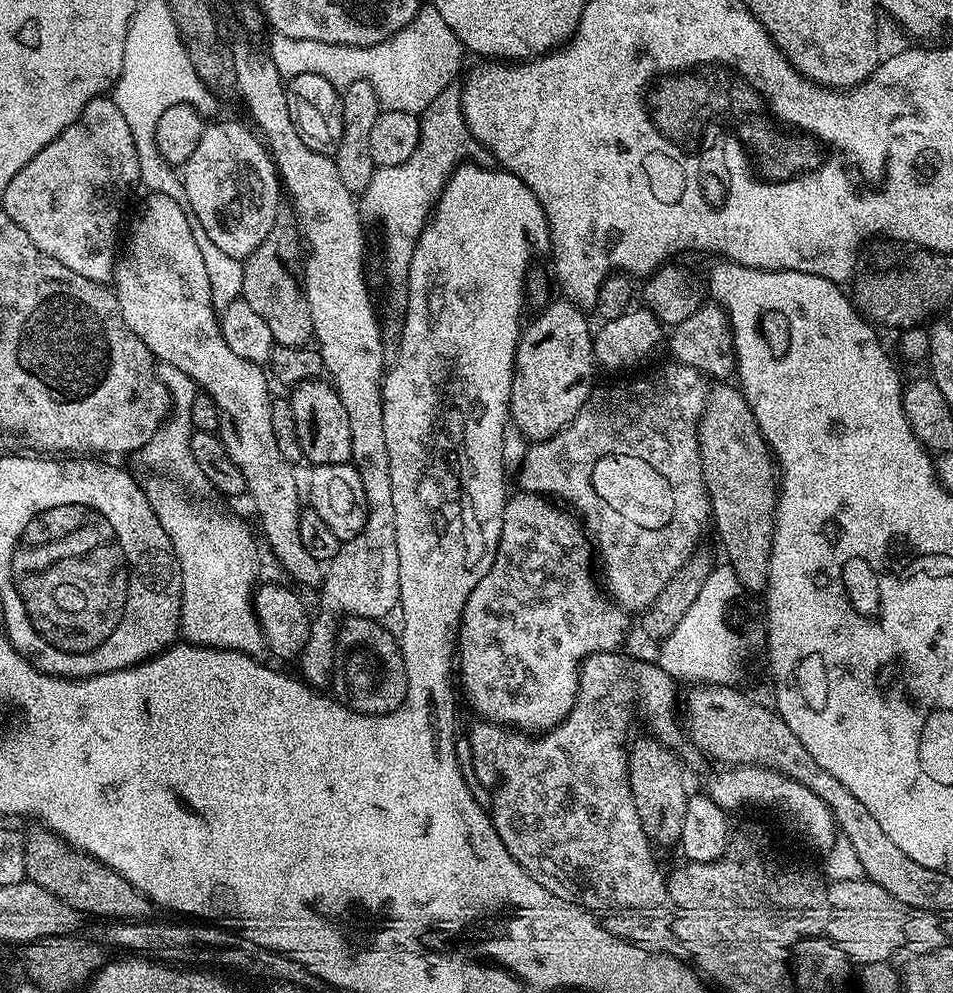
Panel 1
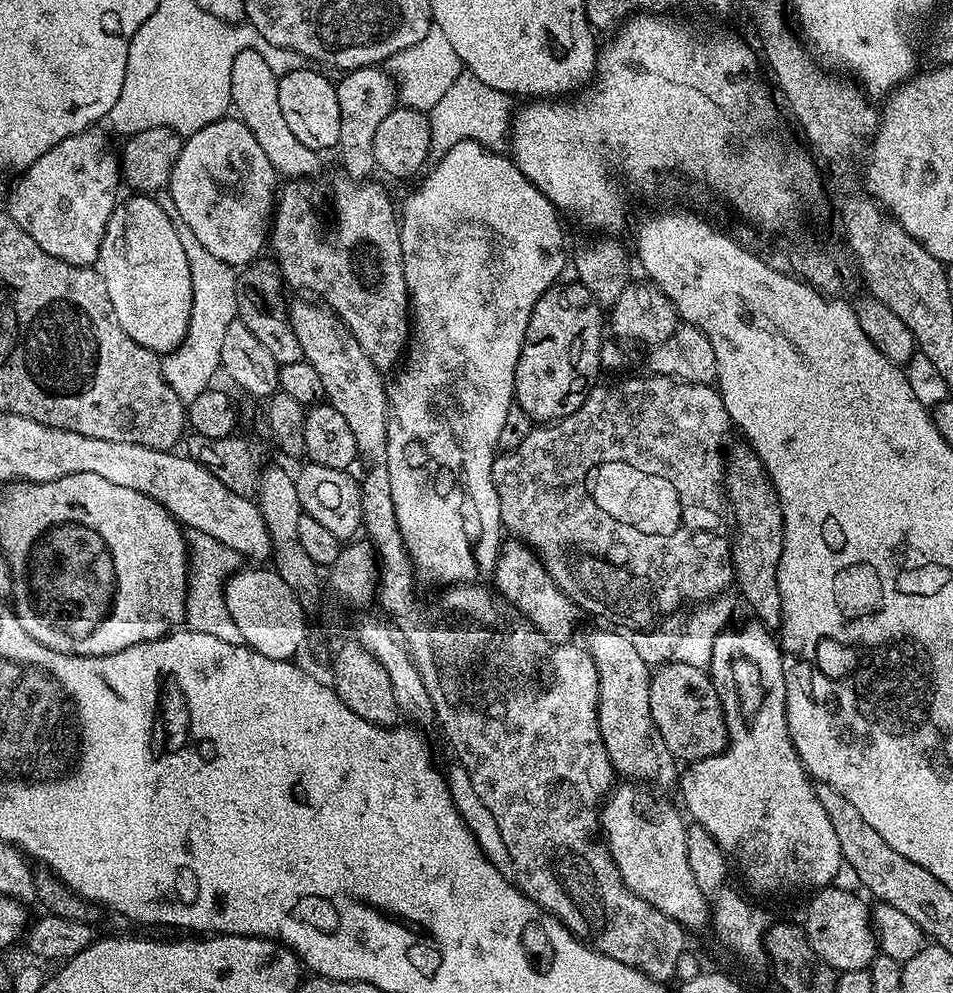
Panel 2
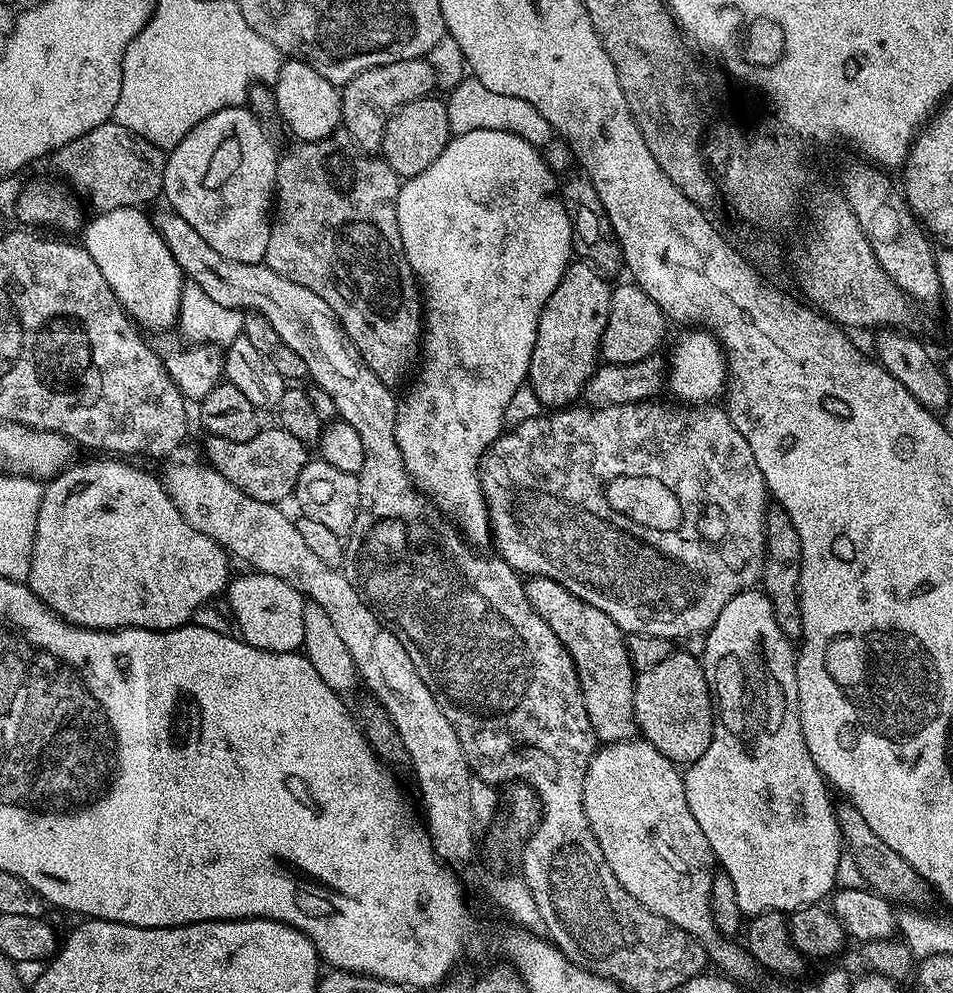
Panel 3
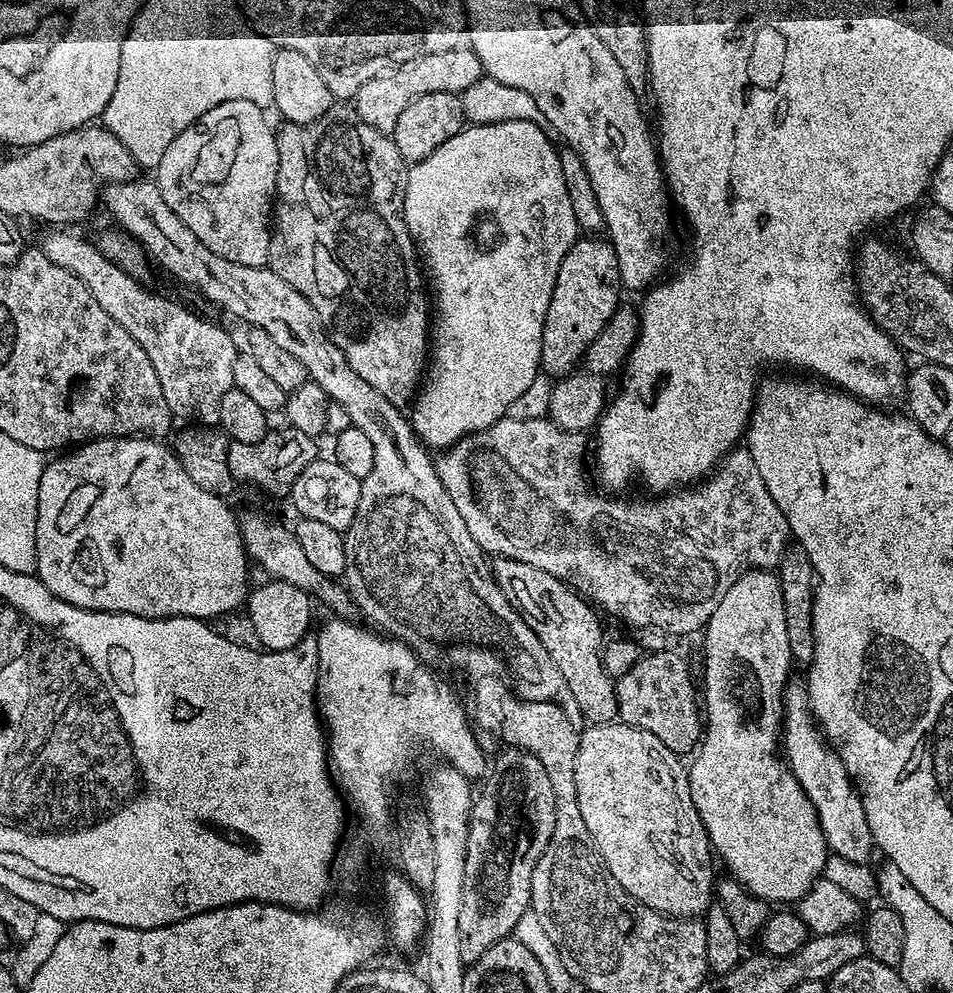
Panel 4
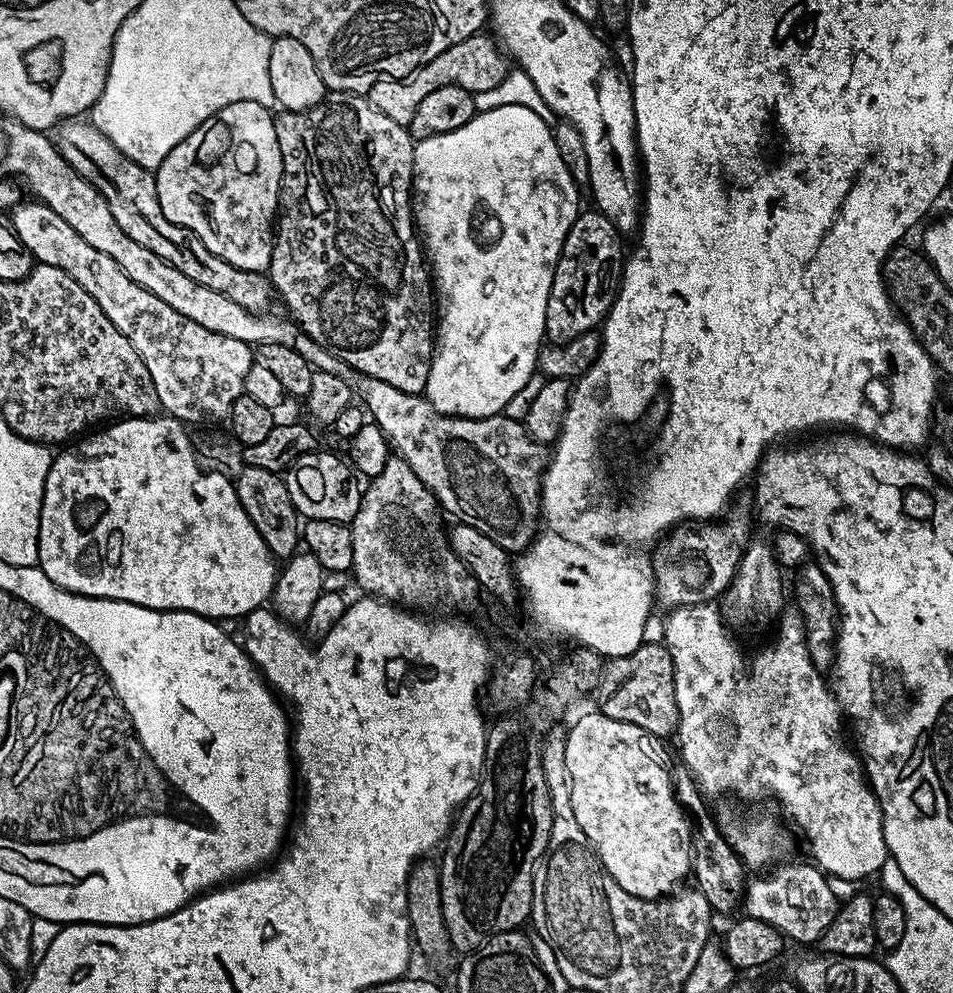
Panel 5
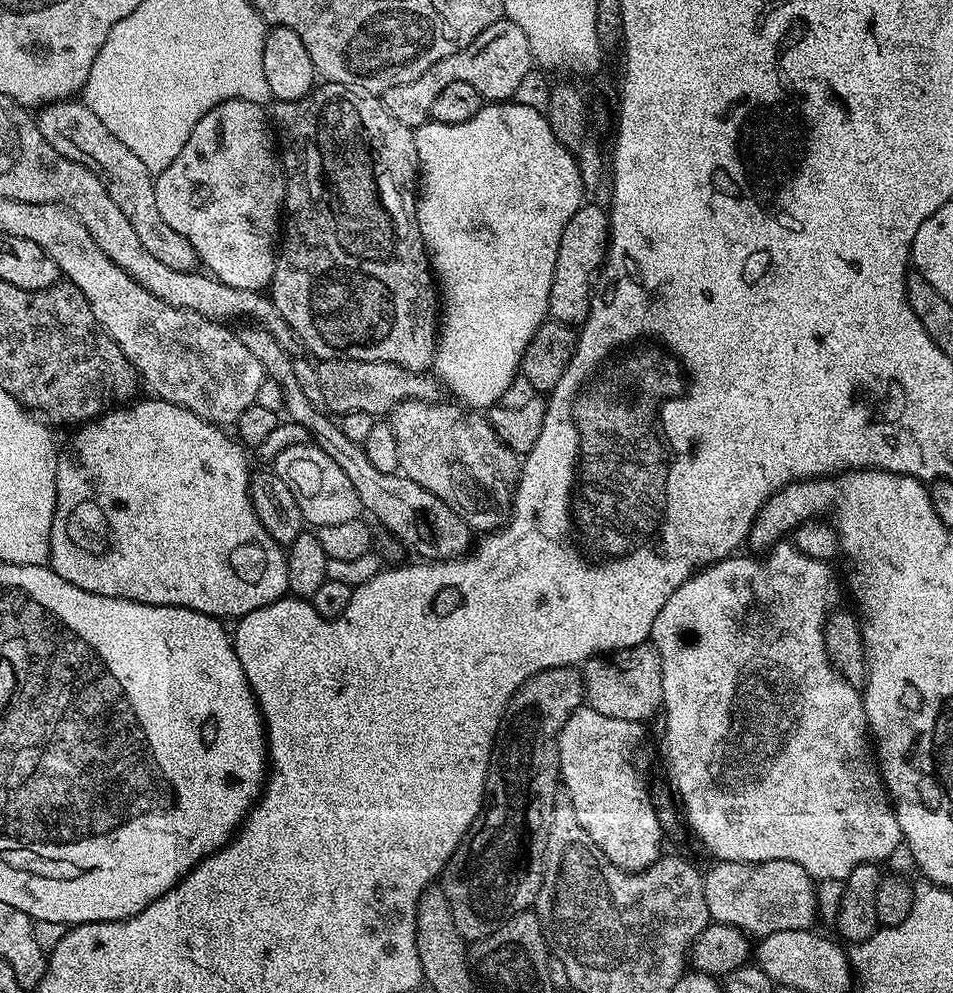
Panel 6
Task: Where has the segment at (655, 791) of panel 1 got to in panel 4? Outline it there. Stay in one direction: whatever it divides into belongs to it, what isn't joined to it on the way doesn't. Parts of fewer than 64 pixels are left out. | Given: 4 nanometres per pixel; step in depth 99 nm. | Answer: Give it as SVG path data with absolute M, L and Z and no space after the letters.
M496 556L490 567L492 577L515 604L526 626L530 626L530 630L538 634L538 642L546 646L546 654L550 654L554 666L558 666L558 674L566 678L566 686L570 686L570 694L574 694L574 702L578 702L585 721L592 724L613 723L618 716L618 698L613 677L603 666L601 652L606 636L600 625L601 613L571 585L546 574L546 570L538 570L538 566Z

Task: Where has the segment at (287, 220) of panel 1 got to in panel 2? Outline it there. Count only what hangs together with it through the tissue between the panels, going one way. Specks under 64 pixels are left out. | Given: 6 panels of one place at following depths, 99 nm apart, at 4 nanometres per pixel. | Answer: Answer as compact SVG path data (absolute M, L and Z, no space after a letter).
M257 258L253 260L239 273L236 282L238 318L242 322L246 322L246 326L253 331L254 336L258 338L258 342L262 342L262 346L266 346L266 350L270 350L270 354L274 354L277 364L298 362L304 359L302 342L298 342L288 317L290 300L284 297L284 292L286 293L284 278L275 259L264 259Z

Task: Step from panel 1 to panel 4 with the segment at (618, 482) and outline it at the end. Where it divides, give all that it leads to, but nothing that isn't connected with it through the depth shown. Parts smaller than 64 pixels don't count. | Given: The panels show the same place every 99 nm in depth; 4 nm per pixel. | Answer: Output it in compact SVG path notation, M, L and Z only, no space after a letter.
M505 416L504 419L494 422L486 430L475 432L473 436L464 436L451 448L441 451L435 457L434 463L442 486L446 486L446 494L450 494L450 498L454 498L454 506L458 506L458 514L462 514L462 519L466 522L466 530L470 530L474 542L478 542L478 546L484 549L485 553L514 558L518 562L538 566L538 570L546 570L546 574L552 574L567 582L576 592L583 594L593 605L599 606L605 613L607 613L606 611L613 612L618 619L625 620L626 623L633 624L636 628L661 628L662 631L673 632L676 636L684 636L687 632L697 631L696 633L699 633L707 625L710 614L714 614L719 602L725 597L726 590L729 590L738 578L752 569L775 569L784 559L784 553L790 547L788 523L778 502L774 498L770 498L770 490L766 486L766 482L762 482L762 474L747 447L733 448L716 465L711 475L699 481L695 486L684 486L679 490L648 498L652 500L612 498L608 508L604 508L603 502L588 489L588 484L584 481L584 439L585 437L581 433L562 430L547 418L518 421L517 418Z

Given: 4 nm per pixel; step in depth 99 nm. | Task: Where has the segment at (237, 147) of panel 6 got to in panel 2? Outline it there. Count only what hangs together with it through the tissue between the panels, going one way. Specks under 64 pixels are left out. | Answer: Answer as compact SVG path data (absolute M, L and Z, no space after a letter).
M239 118L215 120L210 126L198 130L184 140L182 154L174 162L172 177L168 179L167 195L172 195L171 207L176 207L175 215L183 224L194 230L198 242L222 262L233 266L247 266L265 251L266 241L270 236L270 225L274 219L274 201L278 196L278 174L270 166L262 146L254 134Z

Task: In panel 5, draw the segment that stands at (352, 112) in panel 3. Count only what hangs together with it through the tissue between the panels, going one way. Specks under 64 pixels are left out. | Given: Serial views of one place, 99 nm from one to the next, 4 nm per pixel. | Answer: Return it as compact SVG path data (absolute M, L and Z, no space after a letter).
M477 34L450 46L450 50L442 50L438 58L422 65L417 72L404 76L401 80L379 80L366 93L366 98L386 118L394 118L394 122L408 126L414 118L414 110L419 104L442 86L462 86L462 90L473 94L482 90L490 90L498 86L510 71L510 60L502 51L499 43L491 35Z

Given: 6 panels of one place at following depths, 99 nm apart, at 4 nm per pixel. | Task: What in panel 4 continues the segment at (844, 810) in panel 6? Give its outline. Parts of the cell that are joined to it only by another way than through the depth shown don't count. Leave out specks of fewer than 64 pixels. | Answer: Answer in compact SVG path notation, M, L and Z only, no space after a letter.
M789 683L784 693L784 710L782 752L802 790L806 790L810 802L814 802L814 810L820 819L829 849L841 860L855 862L866 859L874 852L870 822L866 822L866 810L842 758L824 739L824 733L812 716L812 710L808 707L808 689L803 683Z

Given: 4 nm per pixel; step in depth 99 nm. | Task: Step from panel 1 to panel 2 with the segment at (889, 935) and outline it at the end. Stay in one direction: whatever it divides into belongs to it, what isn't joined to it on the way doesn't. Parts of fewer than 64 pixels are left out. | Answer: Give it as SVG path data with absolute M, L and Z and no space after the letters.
M834 886L821 888L813 896L816 897L808 904L802 927L810 946L814 946L814 954L818 954L818 958L836 969L837 973L867 969L878 955L876 929L872 927L870 904L867 904L869 901L856 892L838 890Z

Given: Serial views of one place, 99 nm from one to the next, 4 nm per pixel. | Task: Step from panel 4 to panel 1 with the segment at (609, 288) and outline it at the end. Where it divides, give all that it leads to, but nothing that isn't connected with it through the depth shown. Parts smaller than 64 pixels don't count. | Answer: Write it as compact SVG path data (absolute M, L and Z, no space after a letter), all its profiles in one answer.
M567 298L543 305L532 321L523 325L516 344L516 370L508 414L519 435L528 442L558 434L582 410L591 394L598 365L593 348L594 328L588 325L585 309Z

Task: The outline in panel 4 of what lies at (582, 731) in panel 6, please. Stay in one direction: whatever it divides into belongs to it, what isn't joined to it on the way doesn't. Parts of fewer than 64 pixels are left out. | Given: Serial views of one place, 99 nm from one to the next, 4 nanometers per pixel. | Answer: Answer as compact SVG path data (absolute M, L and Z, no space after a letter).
M623 722L611 724L592 724L585 727L580 745L578 746L578 758L574 762L574 782L576 783L576 797L578 798L578 810L582 810L582 822L586 822L586 830L592 843L596 845L600 859L603 860L608 873L618 881L638 902L650 906L656 912L669 918L700 918L707 912L709 904L714 900L714 875L712 876L712 860L714 861L714 849L708 842L708 831L704 828L702 818L694 806L694 798L690 794L690 782L688 781L688 768L683 764L681 757L666 747L662 738L654 738L650 730L635 728Z

